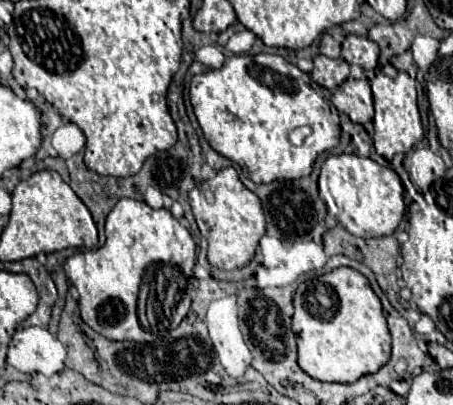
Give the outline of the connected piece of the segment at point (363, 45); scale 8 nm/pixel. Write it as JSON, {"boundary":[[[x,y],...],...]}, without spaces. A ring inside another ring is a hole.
{"boundary":[[[347,35],[341,45],[343,45],[341,57],[347,63],[355,63],[355,65],[359,65],[363,69],[375,69],[377,67],[379,47],[371,39],[357,37],[357,35]]]}

